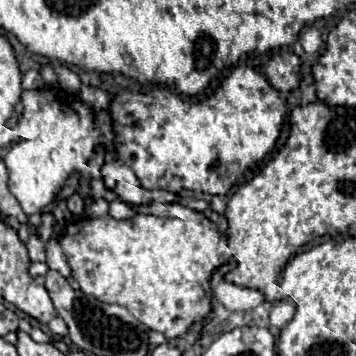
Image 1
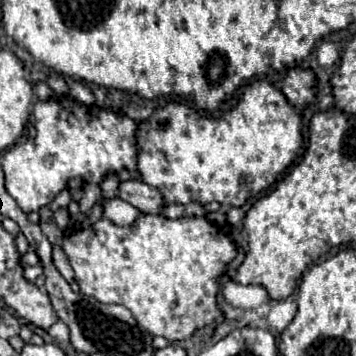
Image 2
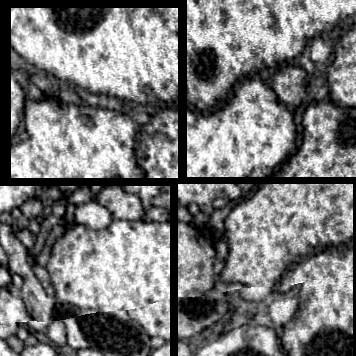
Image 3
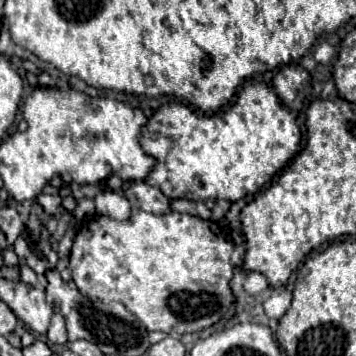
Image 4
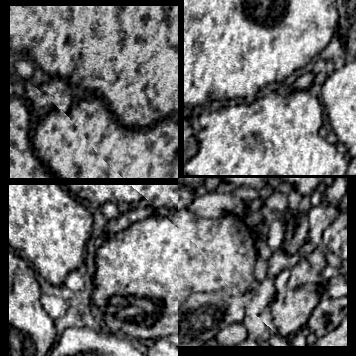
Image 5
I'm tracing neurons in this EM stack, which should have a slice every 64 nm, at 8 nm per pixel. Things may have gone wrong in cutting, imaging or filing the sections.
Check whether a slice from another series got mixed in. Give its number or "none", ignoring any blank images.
none

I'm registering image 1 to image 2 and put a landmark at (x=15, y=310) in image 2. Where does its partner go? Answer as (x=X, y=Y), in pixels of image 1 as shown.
(x=15, y=307)

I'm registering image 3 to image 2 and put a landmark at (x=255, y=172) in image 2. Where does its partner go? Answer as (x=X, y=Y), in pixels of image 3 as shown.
(x=245, y=167)

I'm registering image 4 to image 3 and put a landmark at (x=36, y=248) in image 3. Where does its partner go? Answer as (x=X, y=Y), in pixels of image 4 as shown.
(x=55, y=238)

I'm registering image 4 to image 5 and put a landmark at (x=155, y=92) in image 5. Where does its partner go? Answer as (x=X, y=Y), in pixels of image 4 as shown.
(x=193, y=79)

